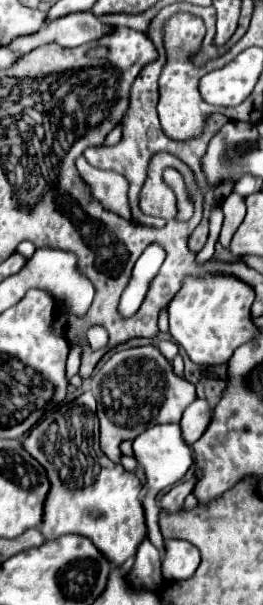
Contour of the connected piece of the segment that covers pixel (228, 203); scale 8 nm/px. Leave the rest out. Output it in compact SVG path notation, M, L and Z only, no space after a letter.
M233 192L223 200L221 210L225 214L225 220L223 220L218 241L228 249L234 233L237 232L237 226L245 218L245 198Z

